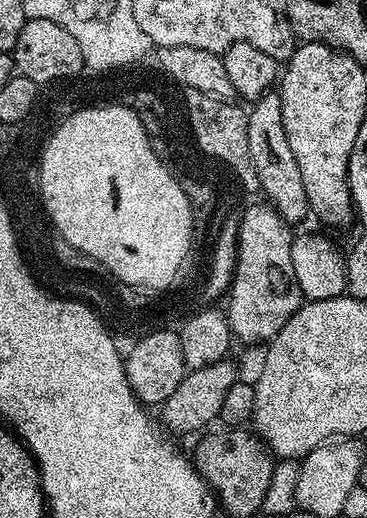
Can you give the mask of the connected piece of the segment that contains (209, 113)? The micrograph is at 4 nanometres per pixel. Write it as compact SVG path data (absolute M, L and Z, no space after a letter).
M184 90L183 101L189 106L187 123L192 124L191 135L196 139L196 147L205 159L217 158L225 162L233 170L235 181L245 191L260 190L258 172L254 172L254 160L250 160L250 144L246 140L246 128L248 127L247 113L236 106L231 106L231 101L223 98L211 98L209 94L203 94L197 90Z

